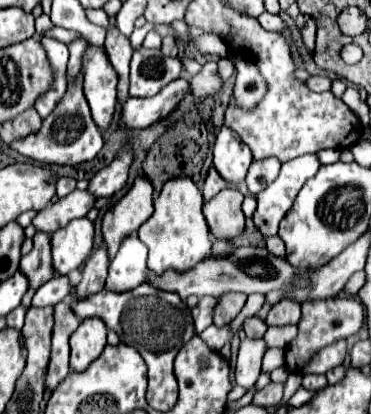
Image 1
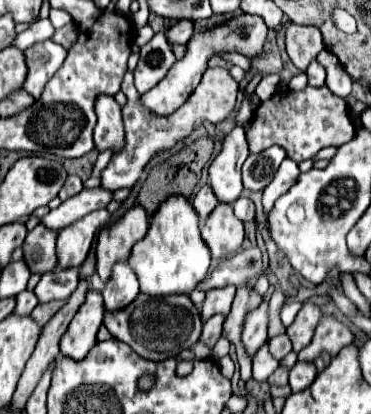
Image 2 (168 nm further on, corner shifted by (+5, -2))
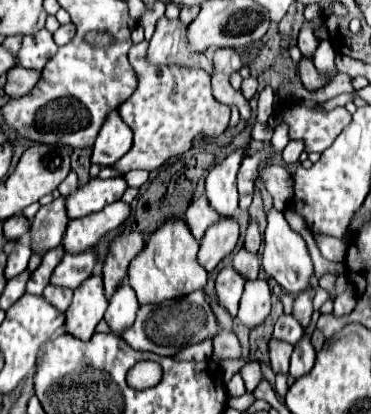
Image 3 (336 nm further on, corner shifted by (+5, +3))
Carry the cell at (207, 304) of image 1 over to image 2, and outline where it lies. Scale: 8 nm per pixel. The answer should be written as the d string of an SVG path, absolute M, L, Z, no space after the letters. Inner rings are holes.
M223 287L223 289L209 291L207 297L205 297L205 301L199 305L201 321L205 323L215 313L229 313L233 297L235 297L235 287Z

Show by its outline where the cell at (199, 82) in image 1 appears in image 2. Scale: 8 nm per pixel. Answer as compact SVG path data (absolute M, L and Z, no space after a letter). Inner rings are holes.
M207 67L207 71L203 73L201 83L197 85L197 89L191 93L191 97L169 117L157 117L153 113L149 113L145 107L139 105L139 93L135 91L133 85L133 75L131 71L125 73L123 77L123 85L121 91L127 95L127 105L123 107L123 123L125 123L125 145L121 151L117 151L109 165L101 171L101 187L107 191L117 191L123 187L131 187L143 167L147 165L147 161L163 149L171 149L179 139L183 139L185 135L191 133L191 129L197 123L203 123L205 119L211 123L219 123L223 121L233 109L235 109L235 99L237 99L237 91L239 85L237 81L233 81L233 77L229 75L227 69L221 67Z

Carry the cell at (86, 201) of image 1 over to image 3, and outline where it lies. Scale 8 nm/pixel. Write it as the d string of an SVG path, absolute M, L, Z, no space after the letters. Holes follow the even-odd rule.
M123 176L117 178L95 178L89 180L85 186L77 188L67 196L67 214L69 218L81 218L91 212L99 212L111 202L121 200L123 192L127 190L127 182Z

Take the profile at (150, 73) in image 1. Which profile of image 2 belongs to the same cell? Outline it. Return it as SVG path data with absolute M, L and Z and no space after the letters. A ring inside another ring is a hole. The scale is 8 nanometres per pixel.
M155 33L153 39L145 47L141 47L141 57L133 71L137 91L147 93L151 87L155 87L167 75L173 63L175 55L171 51L171 45L167 43L165 33Z

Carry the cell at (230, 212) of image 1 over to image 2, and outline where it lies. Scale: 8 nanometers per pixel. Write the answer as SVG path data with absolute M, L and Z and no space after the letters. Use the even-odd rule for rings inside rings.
M219 203L201 227L201 237L211 249L213 259L237 253L243 243L243 223L235 217L231 203Z

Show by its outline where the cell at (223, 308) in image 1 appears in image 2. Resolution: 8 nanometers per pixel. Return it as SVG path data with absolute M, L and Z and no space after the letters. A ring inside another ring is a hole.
M213 315L205 325L203 325L203 333L201 339L203 343L207 343L209 347L215 347L217 339L221 337L221 325L225 321L225 315Z

